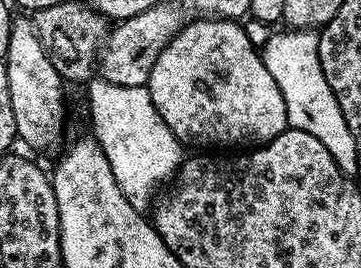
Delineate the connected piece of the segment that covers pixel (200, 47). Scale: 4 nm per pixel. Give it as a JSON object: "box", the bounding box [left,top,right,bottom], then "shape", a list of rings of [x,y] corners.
{"box":[147,17,290,147],"shape":[[[210,17],[184,25],[167,42],[159,59],[155,59],[155,67],[151,67],[147,88],[151,103],[155,103],[155,111],[159,111],[163,123],[167,123],[178,141],[186,146],[256,147],[265,145],[278,137],[284,129],[290,128],[287,107],[275,79],[271,79],[271,71],[267,71],[262,54],[254,49],[251,39],[247,39],[244,24],[236,20]]]}

